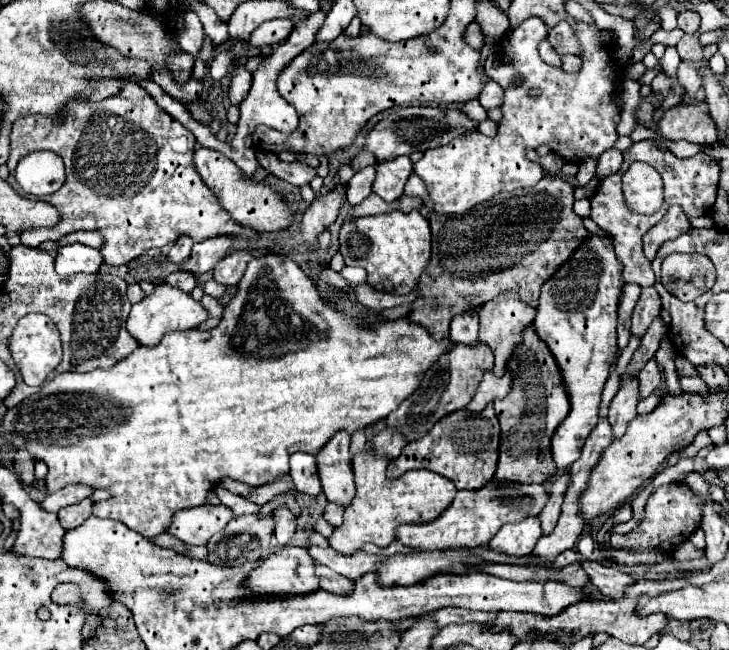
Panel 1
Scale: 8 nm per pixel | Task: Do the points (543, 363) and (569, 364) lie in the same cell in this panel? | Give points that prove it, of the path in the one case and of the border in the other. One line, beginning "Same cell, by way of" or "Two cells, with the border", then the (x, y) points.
Two cells, with the border (533, 326), (536, 335), (546, 343), (548, 349), (552, 352), (553, 358), (556, 360), (557, 366), (560, 368), (570, 404)

